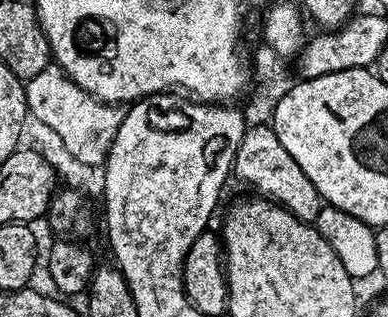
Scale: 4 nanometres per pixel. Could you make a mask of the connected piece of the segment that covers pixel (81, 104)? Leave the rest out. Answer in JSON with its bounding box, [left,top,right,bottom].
[25,62,126,164]

